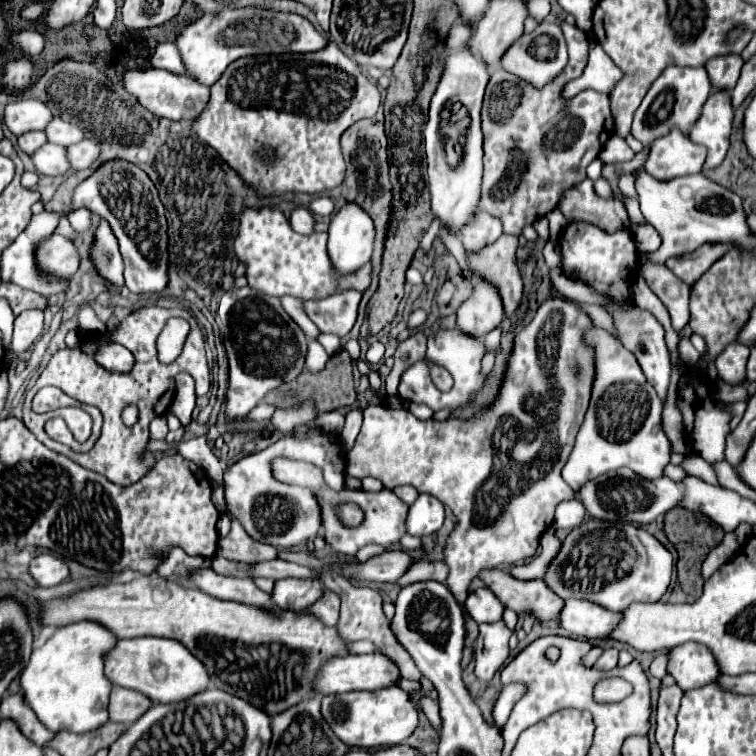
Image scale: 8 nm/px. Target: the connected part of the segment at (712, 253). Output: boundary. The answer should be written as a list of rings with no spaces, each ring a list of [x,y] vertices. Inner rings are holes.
[[[732,242],[722,244],[702,244],[694,252],[682,254],[680,258],[668,258],[666,266],[688,286],[692,286],[716,260],[720,260],[728,250],[732,250]]]

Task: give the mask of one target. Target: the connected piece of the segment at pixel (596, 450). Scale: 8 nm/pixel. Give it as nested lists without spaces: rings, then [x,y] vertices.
[[[594,326],[586,330],[584,342],[594,350],[596,372],[592,382],[592,398],[578,430],[574,450],[562,470],[562,478],[576,492],[600,474],[618,470],[622,466],[634,470],[642,478],[660,478],[672,452],[670,440],[662,430],[662,400],[646,382],[636,356],[604,328]]]

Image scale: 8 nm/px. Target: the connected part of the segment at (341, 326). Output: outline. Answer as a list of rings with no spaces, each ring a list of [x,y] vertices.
[[[346,290],[344,294],[334,294],[332,298],[304,302],[304,312],[320,328],[320,332],[330,332],[344,338],[356,322],[360,298],[360,292]]]

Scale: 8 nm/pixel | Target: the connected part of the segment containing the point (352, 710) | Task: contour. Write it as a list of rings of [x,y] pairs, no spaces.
[[[398,686],[374,692],[344,692],[322,698],[322,716],[332,732],[352,748],[384,748],[406,740],[418,724],[418,708]]]

